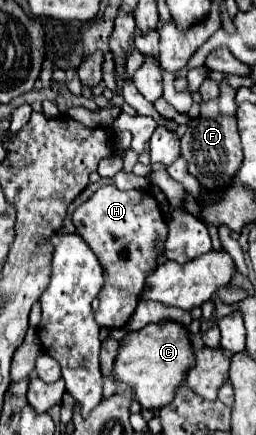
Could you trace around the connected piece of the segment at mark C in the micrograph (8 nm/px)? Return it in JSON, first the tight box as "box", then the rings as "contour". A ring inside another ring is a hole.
{"box":[113,321,195,409],"contour":[[[161,321],[131,331],[121,339],[113,375],[119,383],[133,387],[133,397],[143,409],[161,409],[171,401],[171,395],[175,395],[175,389],[185,381],[185,373],[193,365],[195,353],[187,327],[177,321]]]}

